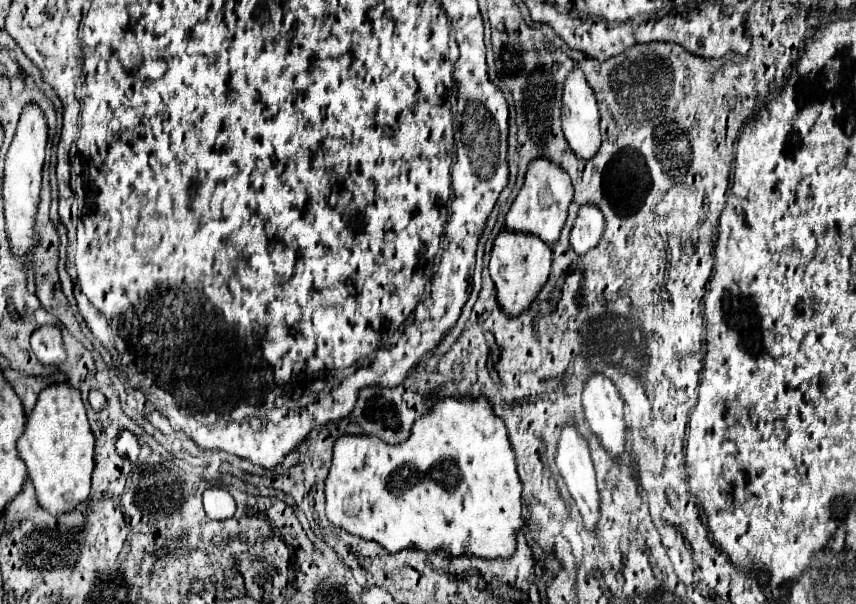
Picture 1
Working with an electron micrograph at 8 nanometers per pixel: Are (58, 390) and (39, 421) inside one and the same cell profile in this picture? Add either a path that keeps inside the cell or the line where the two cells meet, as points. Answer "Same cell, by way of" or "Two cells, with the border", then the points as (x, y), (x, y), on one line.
Same cell, by way of (41, 413)

